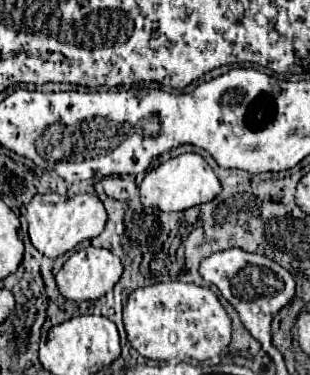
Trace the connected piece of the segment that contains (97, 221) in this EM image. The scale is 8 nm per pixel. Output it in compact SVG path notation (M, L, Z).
M46 193L32 197L32 201L26 207L26 219L32 245L46 257L60 257L66 251L74 249L80 241L92 239L102 233L106 225L106 209L94 193L74 197L60 197L58 193Z

